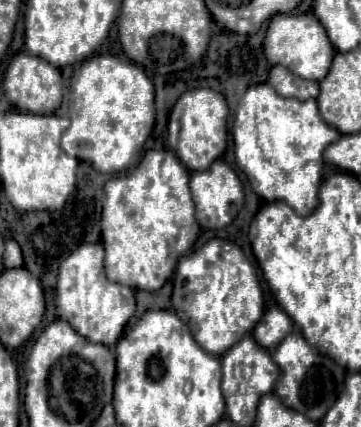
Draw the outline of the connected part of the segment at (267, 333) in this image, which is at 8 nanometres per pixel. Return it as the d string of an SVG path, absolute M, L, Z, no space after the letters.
M274 306L266 310L264 316L260 318L258 326L254 328L254 338L260 346L274 350L278 342L282 342L282 338L292 332L292 328L294 328L292 318L280 306Z

